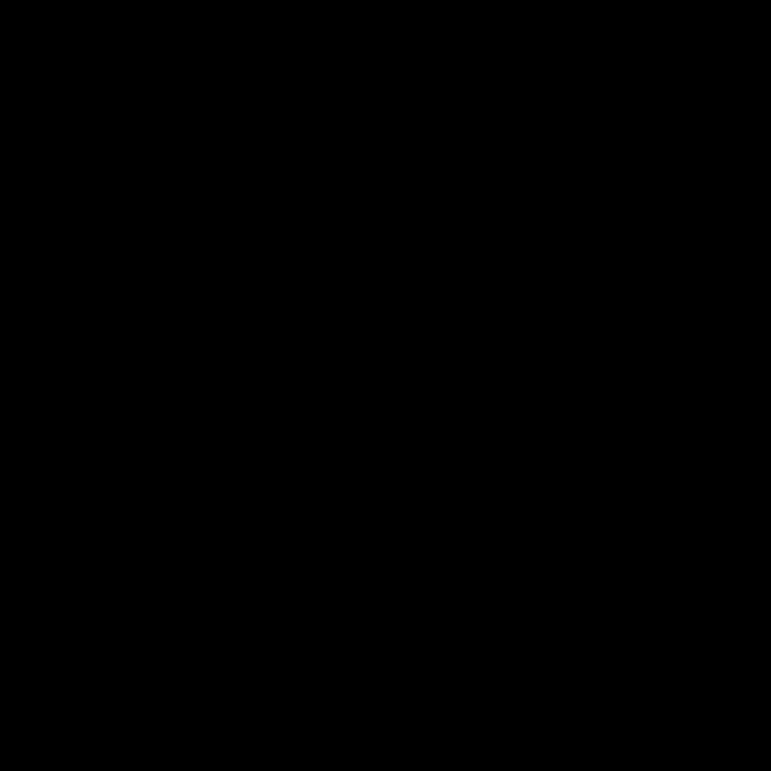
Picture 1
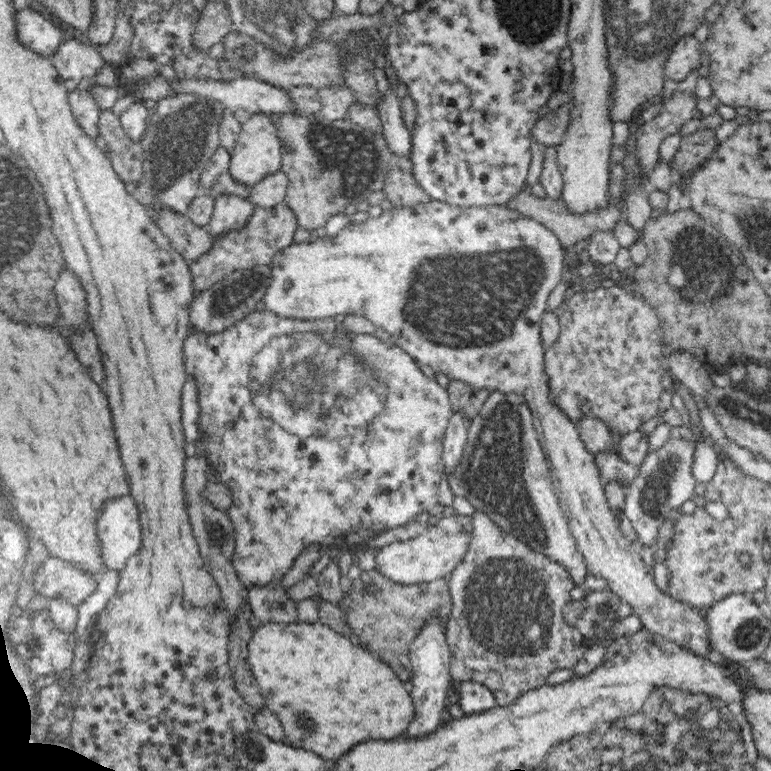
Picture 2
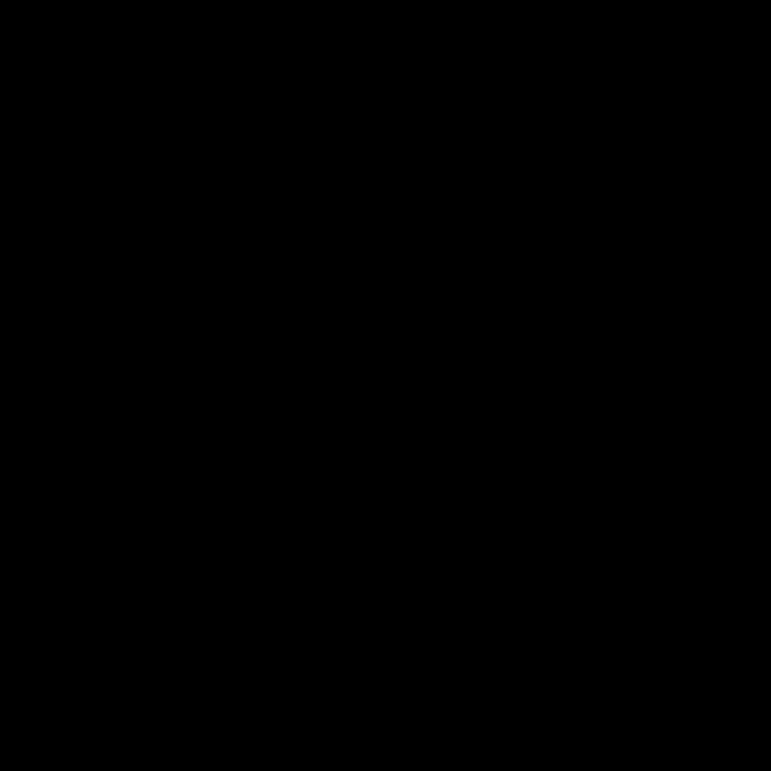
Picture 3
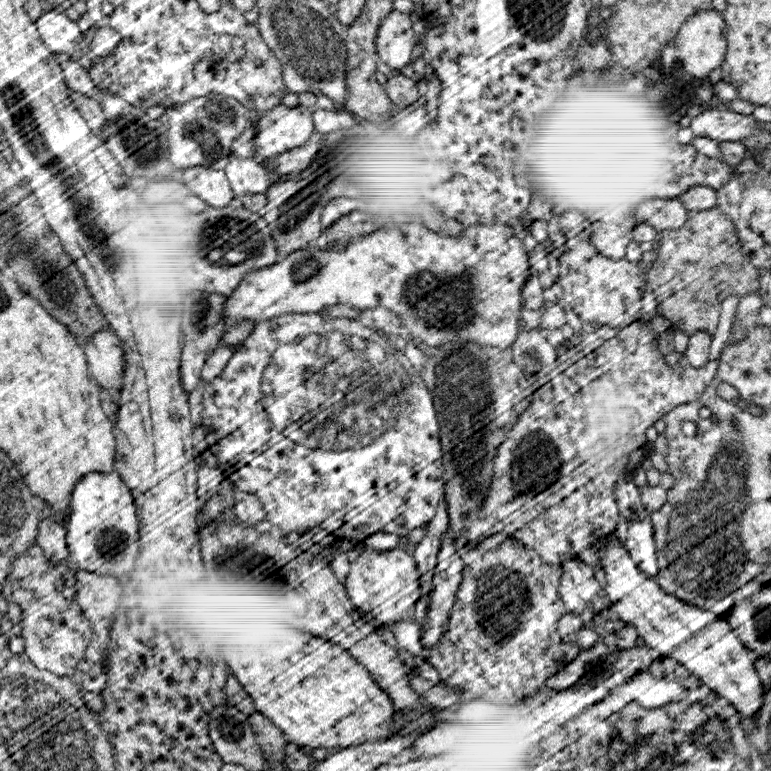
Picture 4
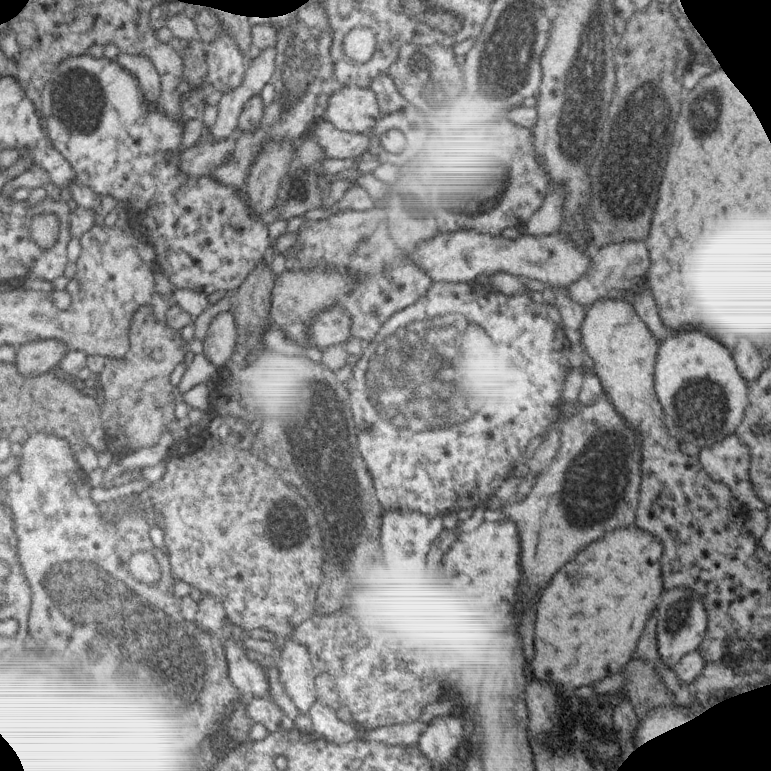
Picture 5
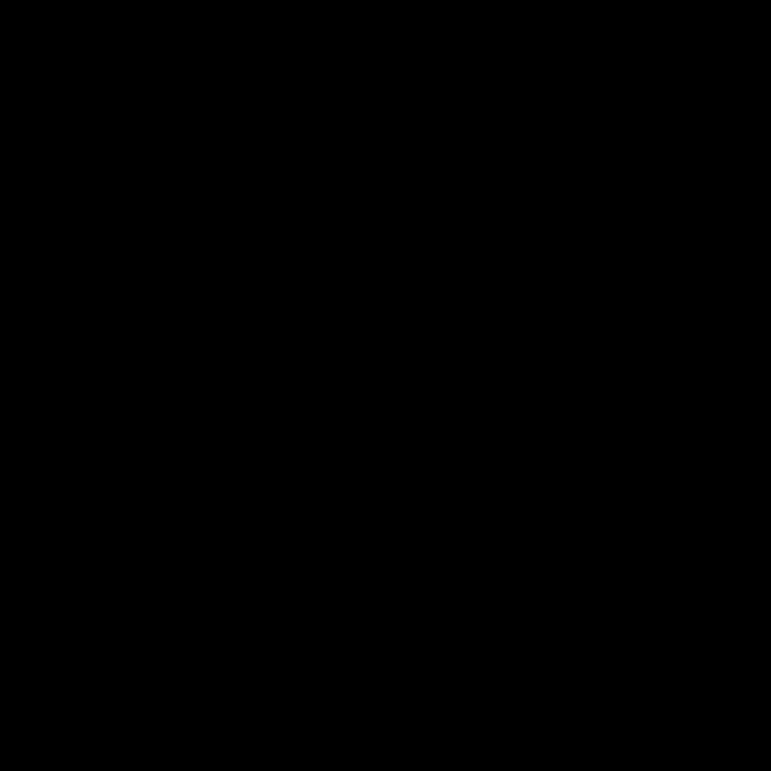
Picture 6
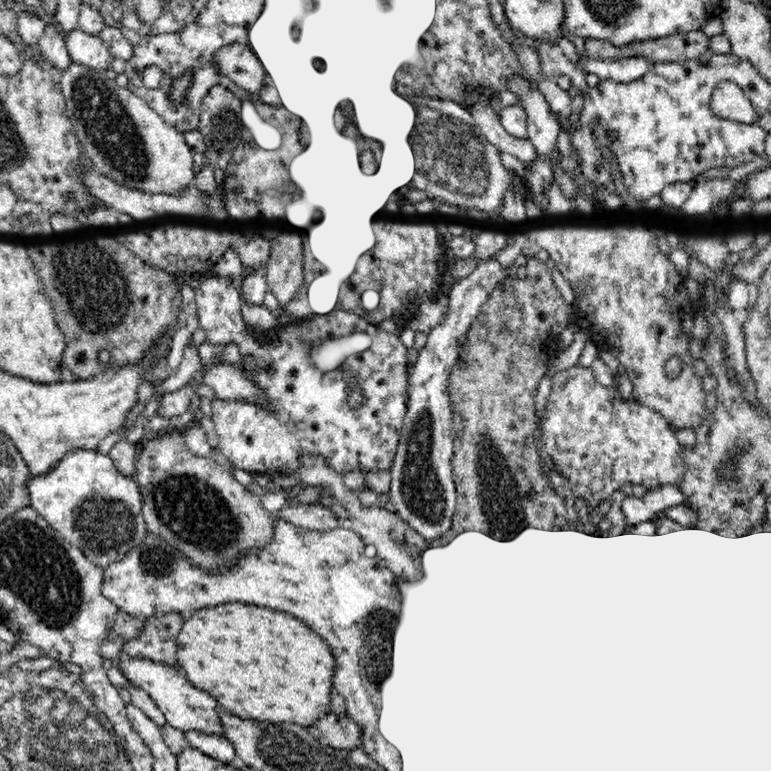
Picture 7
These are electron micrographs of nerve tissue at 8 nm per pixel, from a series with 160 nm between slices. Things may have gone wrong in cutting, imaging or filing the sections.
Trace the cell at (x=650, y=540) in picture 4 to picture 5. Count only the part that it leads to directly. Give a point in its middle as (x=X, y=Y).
(x=249, y=679)

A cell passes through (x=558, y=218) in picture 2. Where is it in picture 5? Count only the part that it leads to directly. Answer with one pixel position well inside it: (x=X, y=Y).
(x=34, y=359)

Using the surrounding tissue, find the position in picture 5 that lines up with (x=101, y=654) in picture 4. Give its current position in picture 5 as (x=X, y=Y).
(x=756, y=507)

